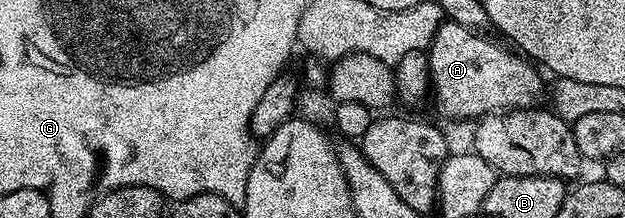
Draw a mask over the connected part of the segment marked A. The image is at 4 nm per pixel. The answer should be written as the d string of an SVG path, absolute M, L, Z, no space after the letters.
M448 20L442 22L435 32L433 43L427 51L431 102L437 105L443 117L480 120L486 114L528 110L536 107L540 103L537 101L543 98L542 71L530 59L514 52L508 45L500 41L492 42L485 37L489 36Z

